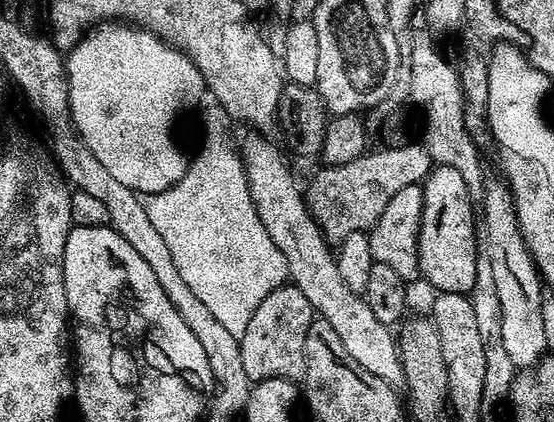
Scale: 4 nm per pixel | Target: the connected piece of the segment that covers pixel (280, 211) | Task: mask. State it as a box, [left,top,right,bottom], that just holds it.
[240,131,405,389]

